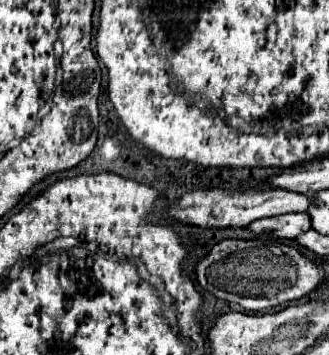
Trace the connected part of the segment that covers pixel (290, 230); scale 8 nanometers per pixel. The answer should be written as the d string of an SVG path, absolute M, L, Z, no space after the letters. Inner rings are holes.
M306 212L302 214L280 214L280 216L272 216L272 218L260 218L254 220L248 230L256 232L256 234L274 234L276 238L286 238L292 240L298 234L306 232L310 228L310 218L306 218Z

